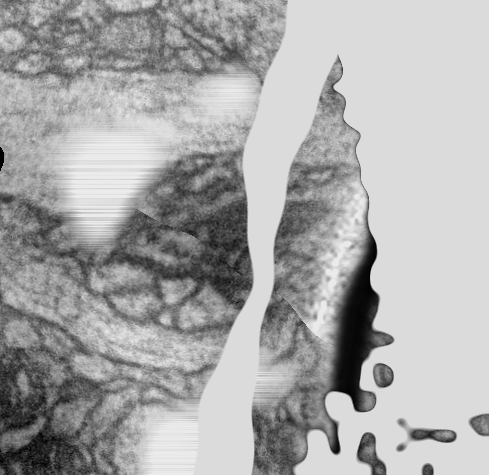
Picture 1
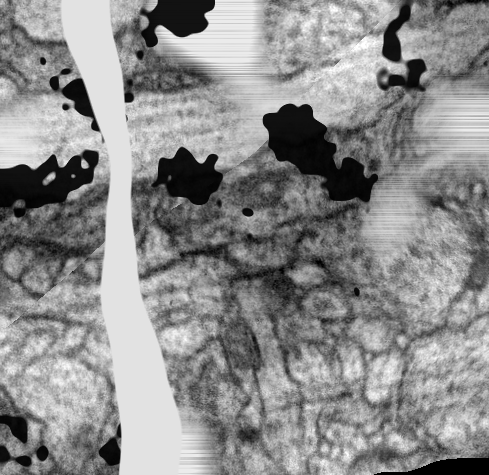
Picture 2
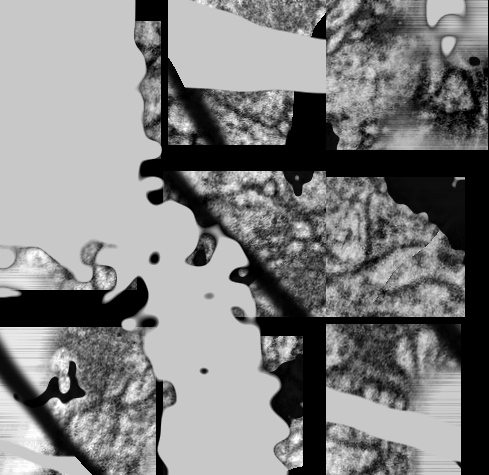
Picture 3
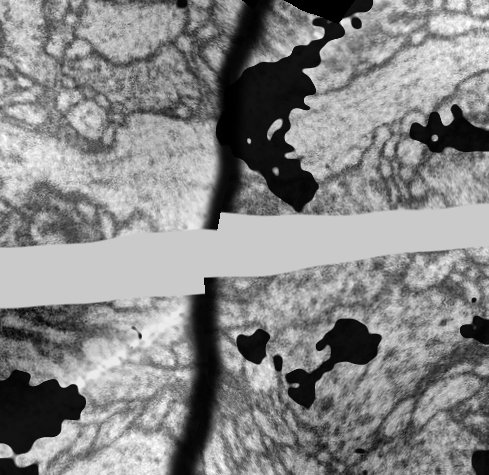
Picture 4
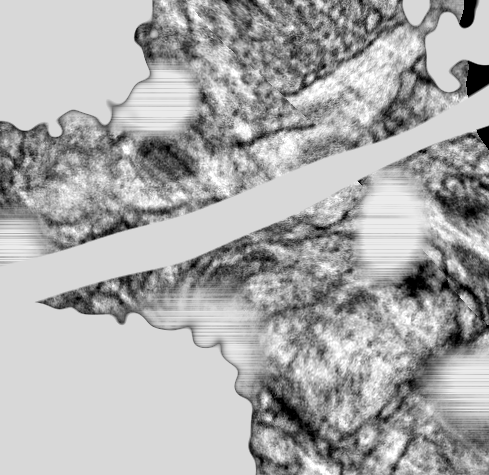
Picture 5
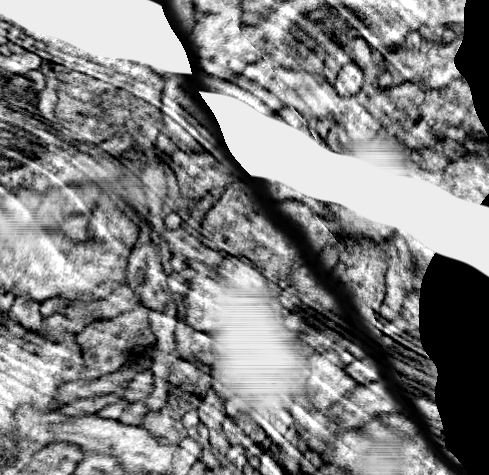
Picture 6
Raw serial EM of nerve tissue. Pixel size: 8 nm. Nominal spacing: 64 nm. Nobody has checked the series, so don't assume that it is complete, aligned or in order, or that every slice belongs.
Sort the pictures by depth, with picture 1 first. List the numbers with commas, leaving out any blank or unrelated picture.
1, 2, 4, 5, 3, 6

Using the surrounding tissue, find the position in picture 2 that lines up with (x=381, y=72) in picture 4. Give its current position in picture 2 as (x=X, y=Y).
(x=414, y=24)

